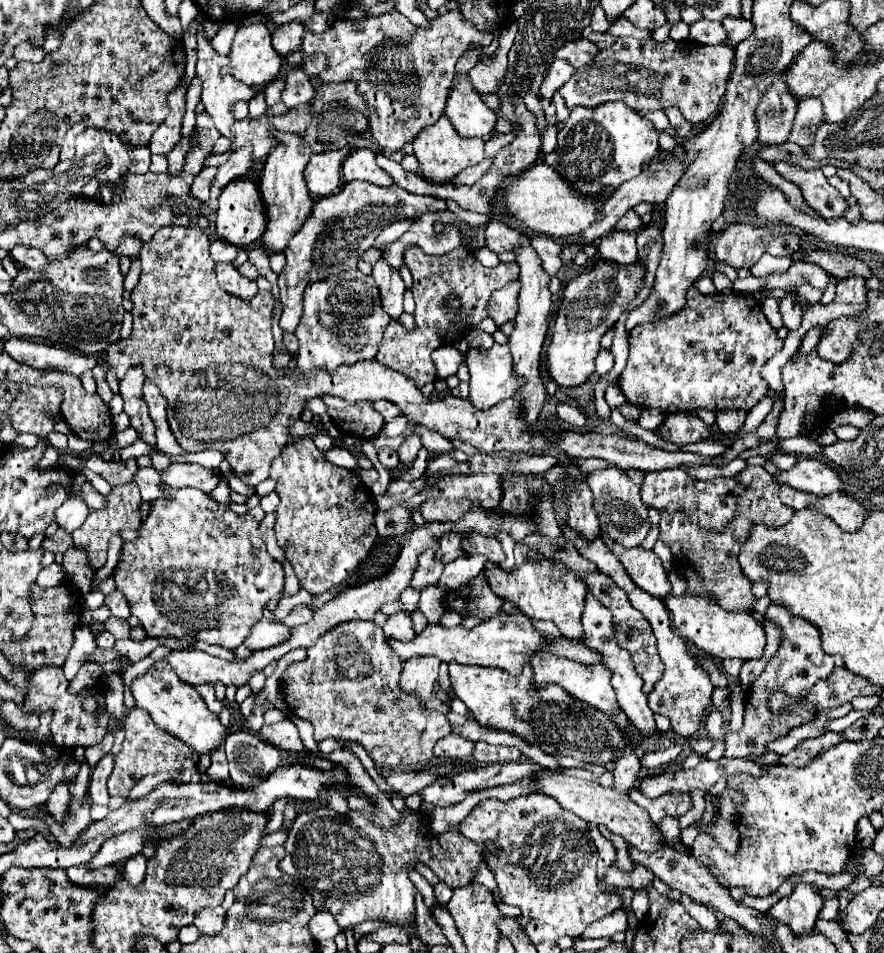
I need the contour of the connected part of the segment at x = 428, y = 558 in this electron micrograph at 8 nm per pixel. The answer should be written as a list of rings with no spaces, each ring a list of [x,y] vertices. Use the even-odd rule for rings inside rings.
[[[438,542],[434,544],[434,548],[420,554],[420,566],[418,566],[416,576],[412,578],[410,586],[422,590],[426,586],[438,584],[438,578],[440,578],[440,574],[444,570],[444,564],[440,560],[436,560],[436,552],[438,552]]]

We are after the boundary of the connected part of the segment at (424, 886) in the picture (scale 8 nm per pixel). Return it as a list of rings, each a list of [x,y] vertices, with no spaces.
[[[412,872],[412,880],[414,880],[414,886],[418,888],[418,892],[424,896],[424,902],[426,902],[426,906],[430,908],[432,904],[436,904],[436,900],[434,900],[434,888],[418,874],[418,872]]]

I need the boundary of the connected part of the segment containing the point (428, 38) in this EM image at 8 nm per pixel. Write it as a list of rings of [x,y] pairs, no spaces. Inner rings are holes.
[[[384,12],[380,16],[364,14],[358,20],[337,19],[322,34],[310,34],[302,38],[302,50],[306,56],[324,54],[328,68],[318,74],[322,84],[356,84],[356,92],[364,98],[366,106],[374,112],[366,114],[370,132],[382,150],[400,150],[408,140],[412,140],[422,128],[434,124],[446,108],[448,90],[454,78],[456,60],[464,54],[468,44],[488,46],[494,40],[492,33],[478,32],[472,24],[462,22],[460,12],[446,12],[430,20],[428,28],[414,26],[406,16],[398,12]]]

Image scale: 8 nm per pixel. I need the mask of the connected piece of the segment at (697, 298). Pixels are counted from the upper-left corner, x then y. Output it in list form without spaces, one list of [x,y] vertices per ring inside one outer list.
[[[692,286],[688,290],[688,304],[682,312],[630,330],[630,356],[618,378],[618,388],[630,404],[638,408],[658,408],[664,414],[692,412],[696,408],[748,412],[766,392],[766,380],[760,376],[764,364],[780,350],[782,340],[766,320],[760,300],[752,294],[730,290],[704,296]]]

